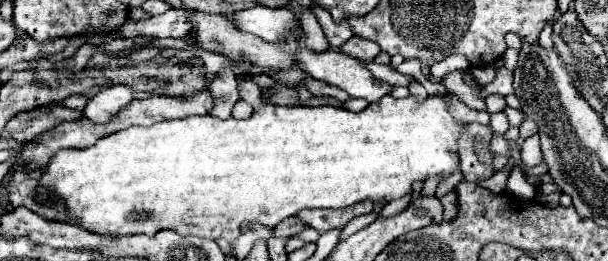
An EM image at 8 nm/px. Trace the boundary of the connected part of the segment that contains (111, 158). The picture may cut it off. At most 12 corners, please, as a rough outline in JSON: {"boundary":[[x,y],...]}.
{"boundary":[[444,98],[258,100],[62,148],[104,236],[234,242],[460,170]]}

